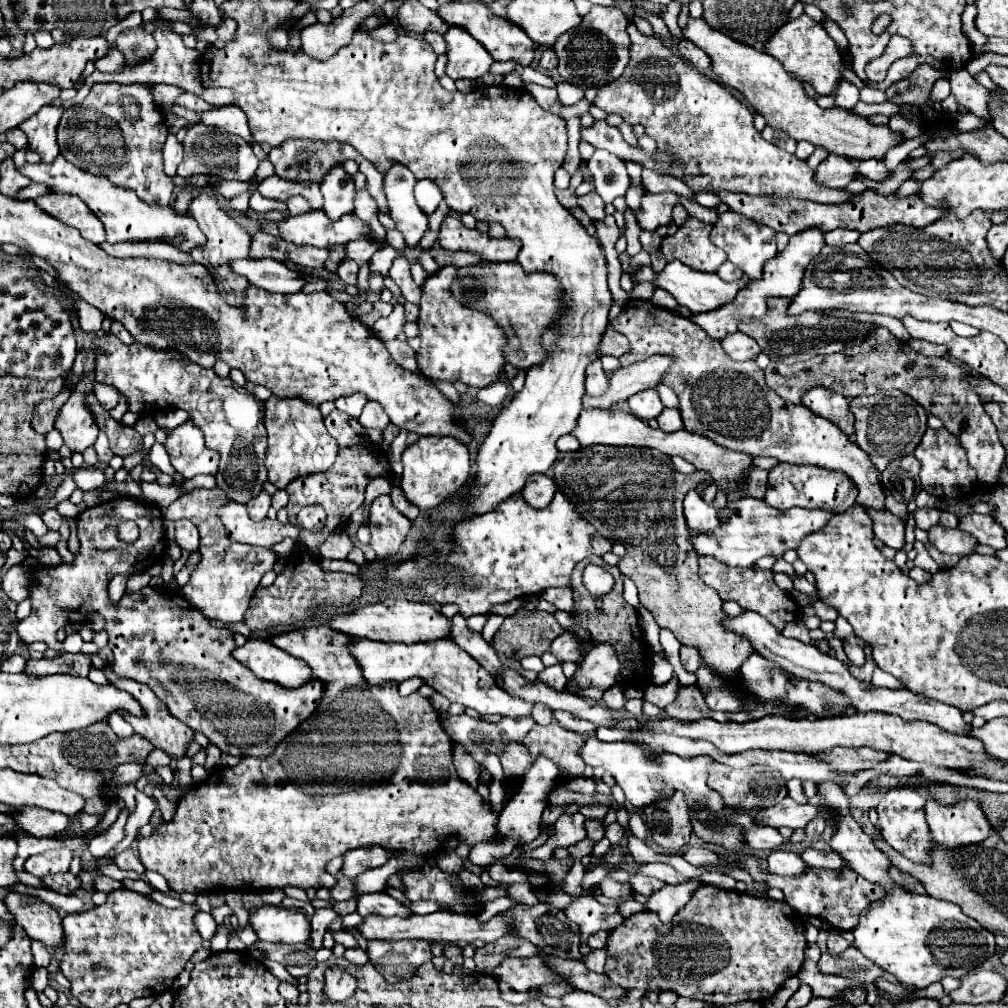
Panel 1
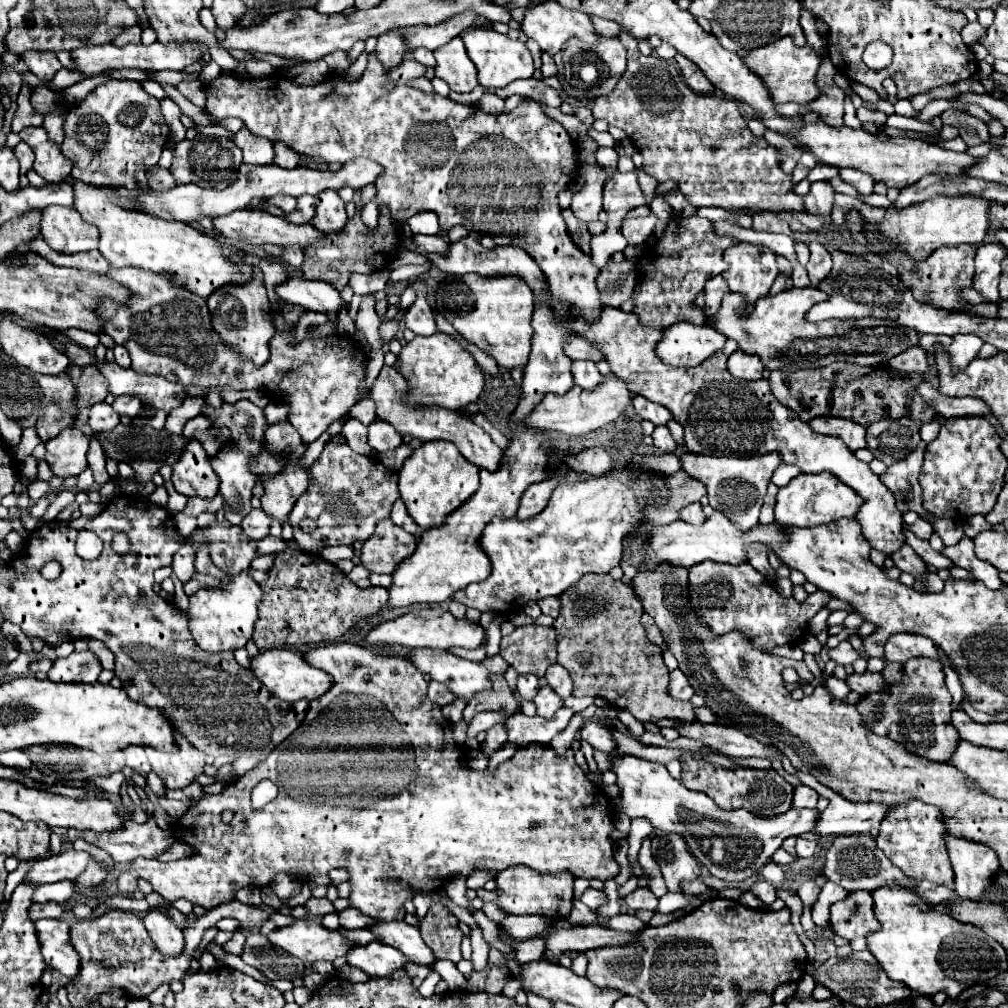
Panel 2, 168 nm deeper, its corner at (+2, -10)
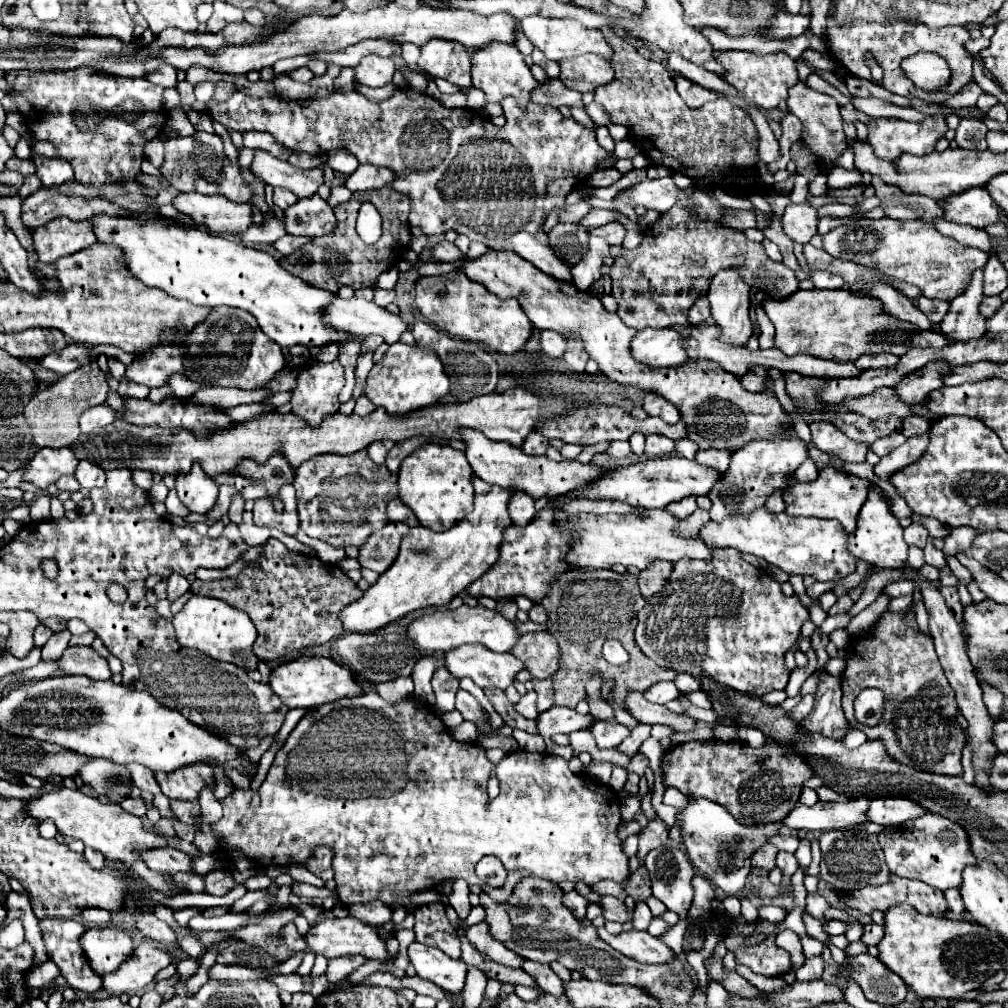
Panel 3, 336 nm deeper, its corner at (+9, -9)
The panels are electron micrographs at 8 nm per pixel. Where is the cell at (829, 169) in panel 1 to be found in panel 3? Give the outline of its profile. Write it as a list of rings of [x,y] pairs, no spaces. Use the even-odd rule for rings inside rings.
[[[808,202],[800,206],[790,204],[782,216],[784,234],[798,244],[810,242],[810,238],[816,234],[816,224],[818,224],[816,208],[812,208]]]

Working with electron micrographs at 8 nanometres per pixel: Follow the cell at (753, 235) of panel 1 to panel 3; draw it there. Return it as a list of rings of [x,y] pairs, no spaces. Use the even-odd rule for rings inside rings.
[[[720,270],[712,286],[708,290],[708,302],[710,302],[710,312],[714,318],[714,324],[720,328],[720,340],[734,344],[734,346],[744,346],[750,336],[752,336],[752,320],[748,316],[750,310],[750,288],[740,280],[738,270]]]

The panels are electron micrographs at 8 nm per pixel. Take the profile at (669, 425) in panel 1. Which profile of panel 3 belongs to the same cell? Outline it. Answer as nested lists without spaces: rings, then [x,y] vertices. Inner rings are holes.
[[[652,434],[652,436],[646,436],[646,448],[644,448],[644,454],[650,458],[650,456],[664,456],[664,454],[672,454],[674,452],[674,446],[676,442],[670,440],[670,438],[664,438],[660,434]]]

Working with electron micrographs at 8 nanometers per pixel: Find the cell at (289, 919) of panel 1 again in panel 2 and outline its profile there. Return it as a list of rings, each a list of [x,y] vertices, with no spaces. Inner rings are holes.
[[[297,919],[293,925],[287,925],[287,927],[277,927],[269,933],[269,939],[271,943],[275,943],[275,947],[281,947],[283,951],[299,957],[303,963],[313,963],[313,961],[319,961],[319,959],[325,959],[325,961],[333,961],[335,957],[339,955],[345,955],[353,943],[343,939],[337,931],[327,931],[319,921],[315,919]]]

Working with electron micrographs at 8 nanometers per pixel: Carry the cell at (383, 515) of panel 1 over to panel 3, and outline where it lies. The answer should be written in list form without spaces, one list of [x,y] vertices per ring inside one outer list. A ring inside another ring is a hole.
[[[386,524],[382,530],[376,530],[368,542],[360,548],[358,562],[364,568],[376,570],[382,574],[396,560],[400,550],[400,540],[408,532],[406,524]]]

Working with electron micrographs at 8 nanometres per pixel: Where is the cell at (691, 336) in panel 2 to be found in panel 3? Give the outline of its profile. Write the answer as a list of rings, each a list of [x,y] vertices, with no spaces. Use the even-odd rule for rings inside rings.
[[[646,328],[638,332],[630,346],[636,362],[644,362],[648,368],[670,368],[684,364],[686,338],[672,328]]]

